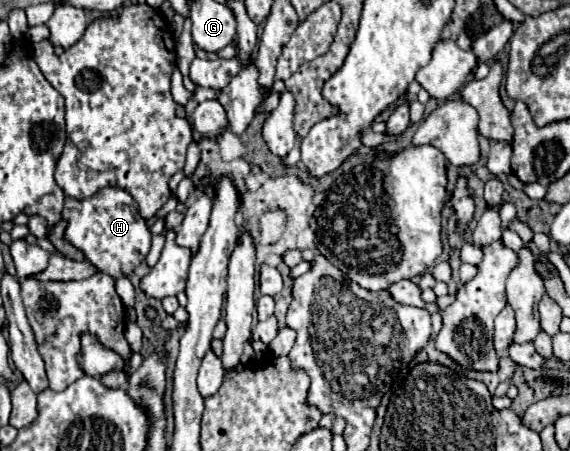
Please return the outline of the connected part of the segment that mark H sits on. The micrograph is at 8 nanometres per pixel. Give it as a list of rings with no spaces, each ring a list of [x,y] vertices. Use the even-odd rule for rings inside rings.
[[[104,188],[90,200],[66,198],[64,220],[68,220],[66,240],[84,252],[86,260],[92,262],[100,272],[110,274],[112,278],[128,276],[148,254],[150,250],[150,230],[144,218],[138,214],[138,204],[134,198],[118,188]]]

